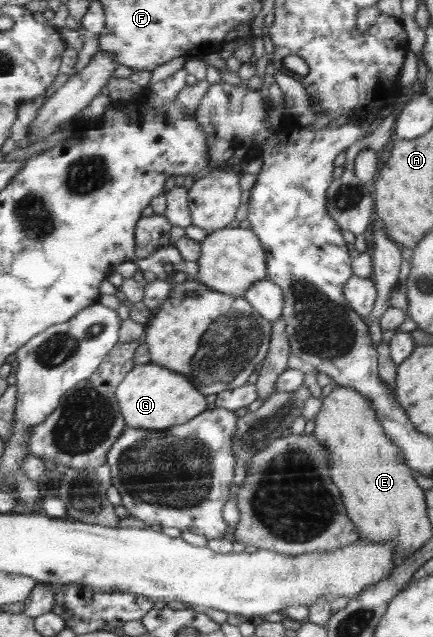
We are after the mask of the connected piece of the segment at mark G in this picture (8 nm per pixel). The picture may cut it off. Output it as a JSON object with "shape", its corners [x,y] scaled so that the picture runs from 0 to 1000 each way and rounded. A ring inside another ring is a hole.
{"shape":[[[356,568],[314,575],[282,598],[270,619],[293,667],[305,672],[393,673],[439,662],[485,641],[476,619],[432,589]]]}

